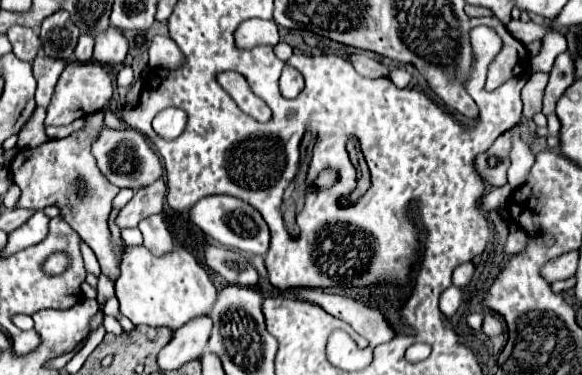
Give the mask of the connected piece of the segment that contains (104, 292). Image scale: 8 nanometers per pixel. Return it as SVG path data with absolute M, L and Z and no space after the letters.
M103 274L99 278L99 288L97 288L97 302L101 304L101 312L103 312L103 302L111 296L113 296L113 282Z

